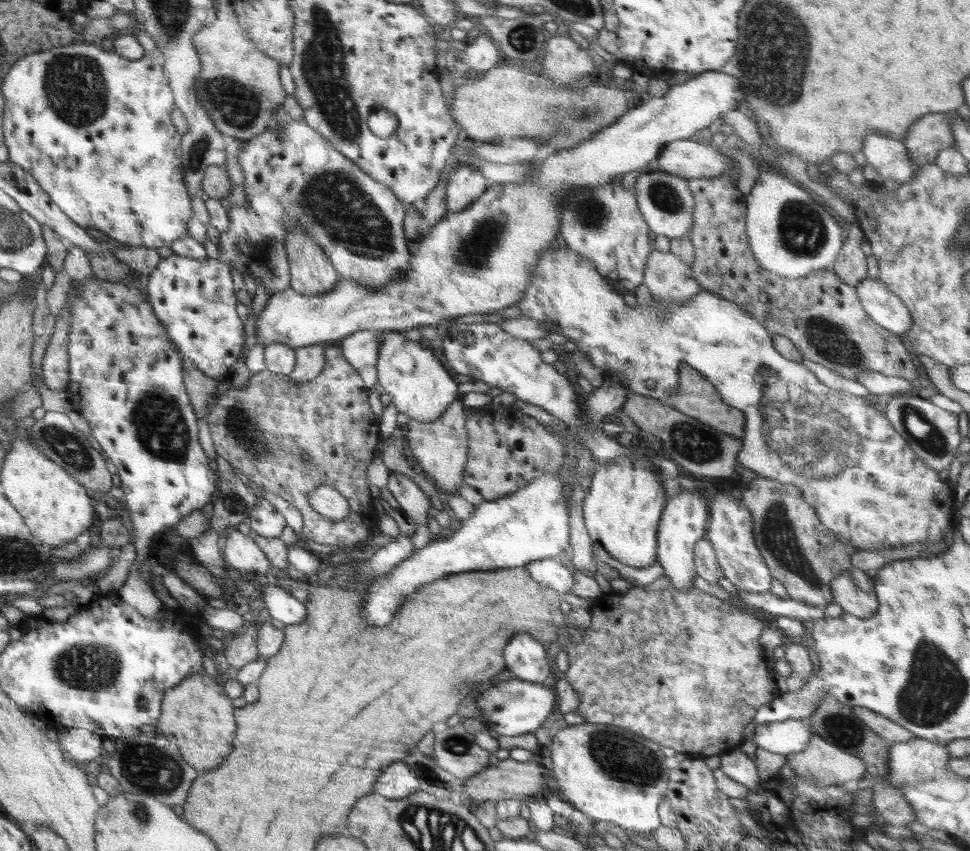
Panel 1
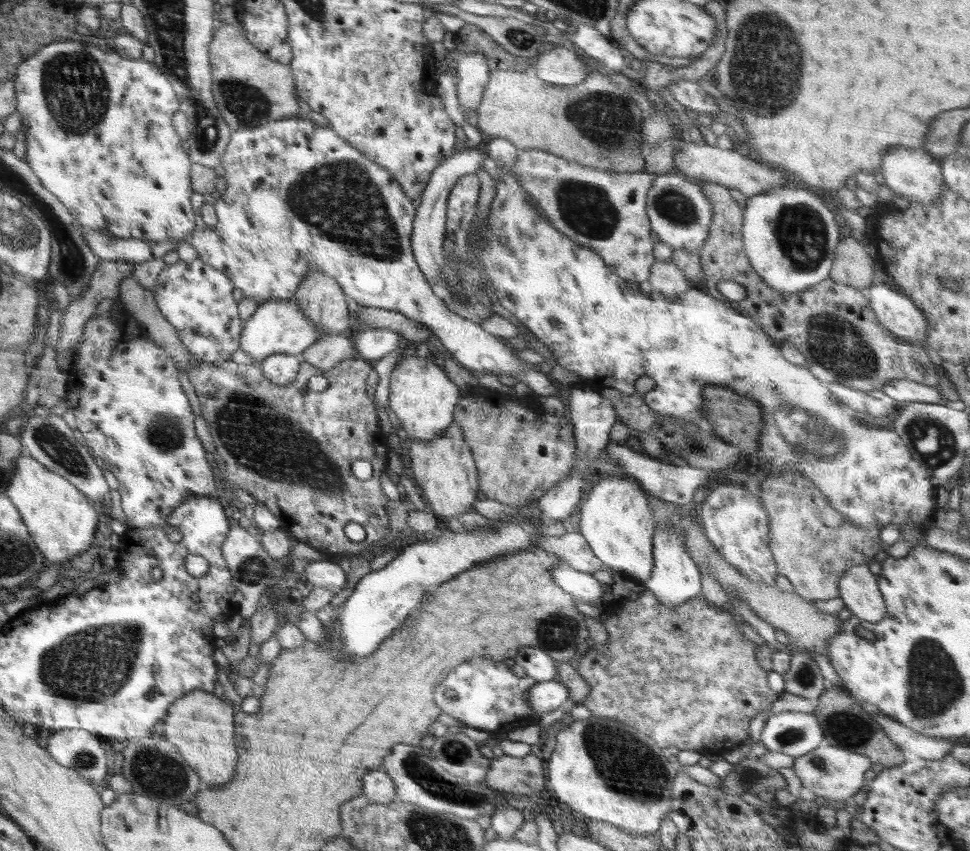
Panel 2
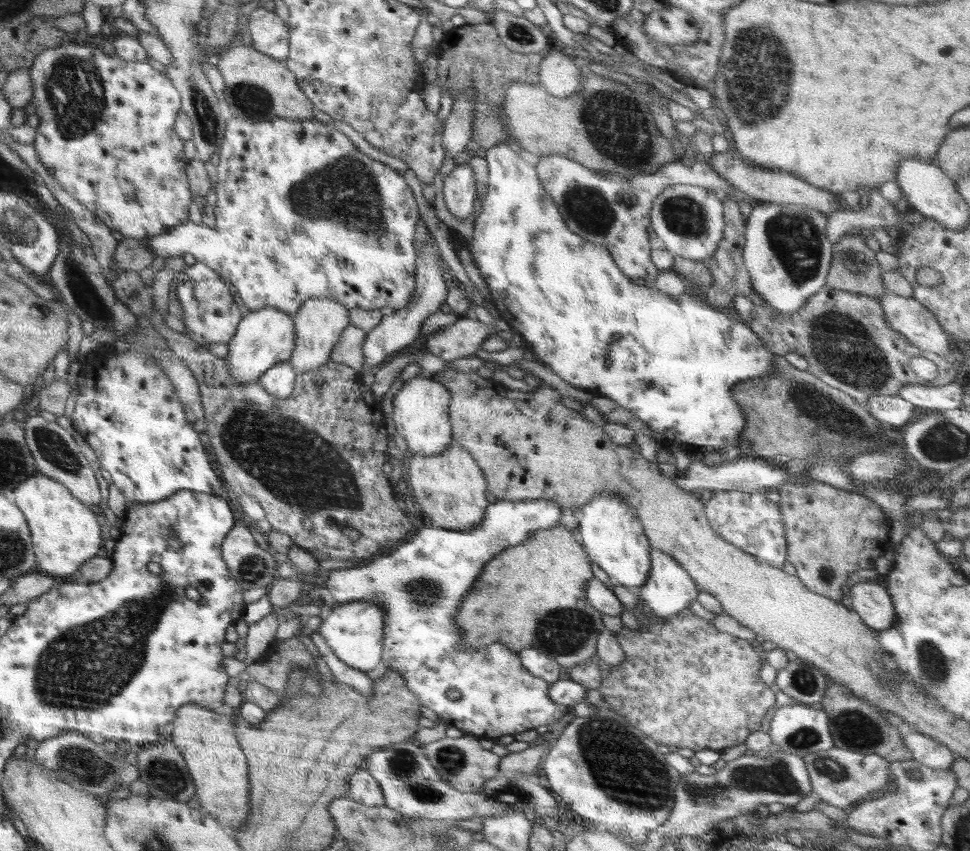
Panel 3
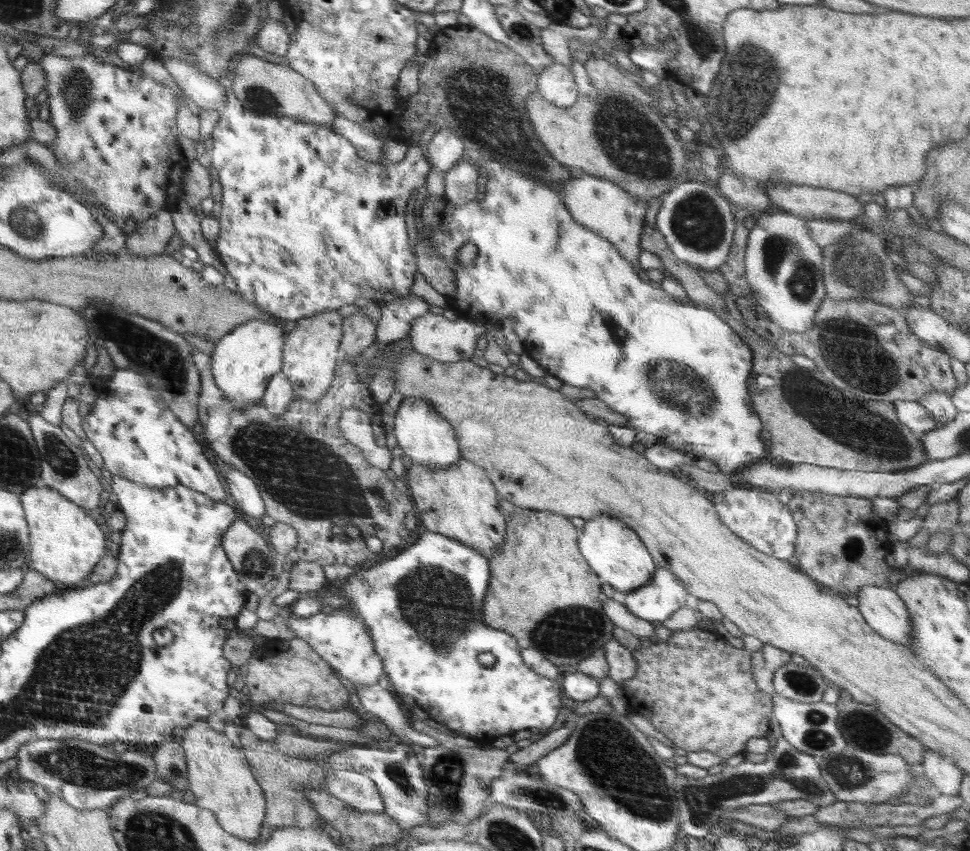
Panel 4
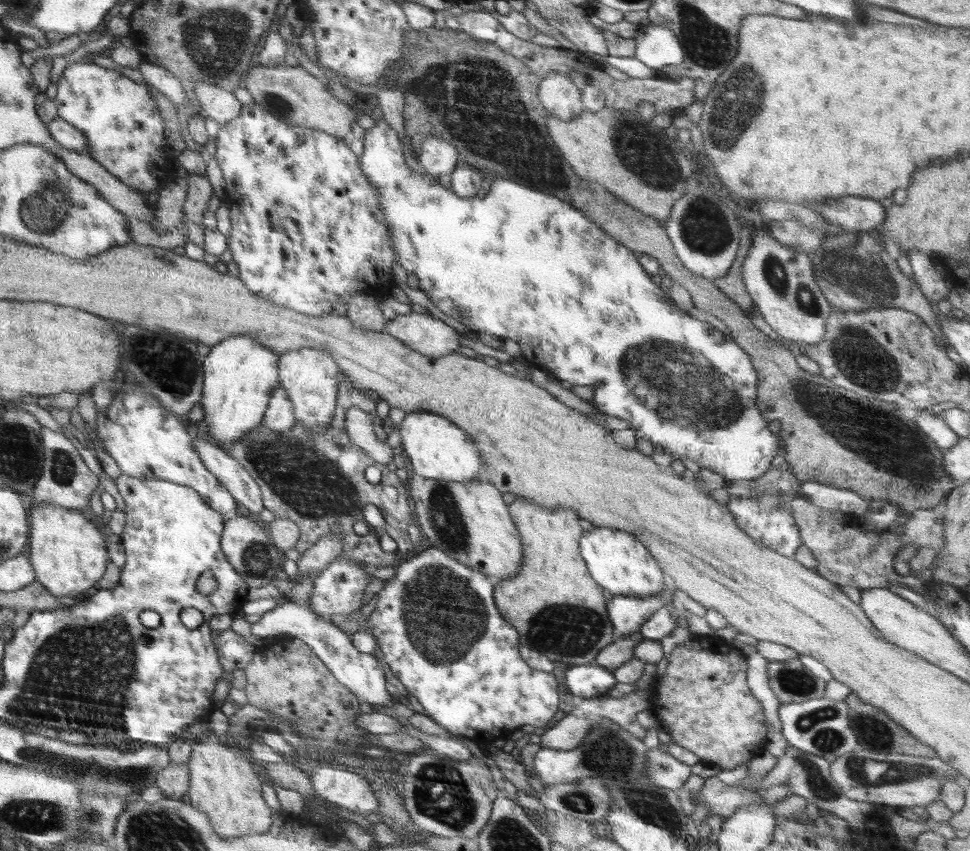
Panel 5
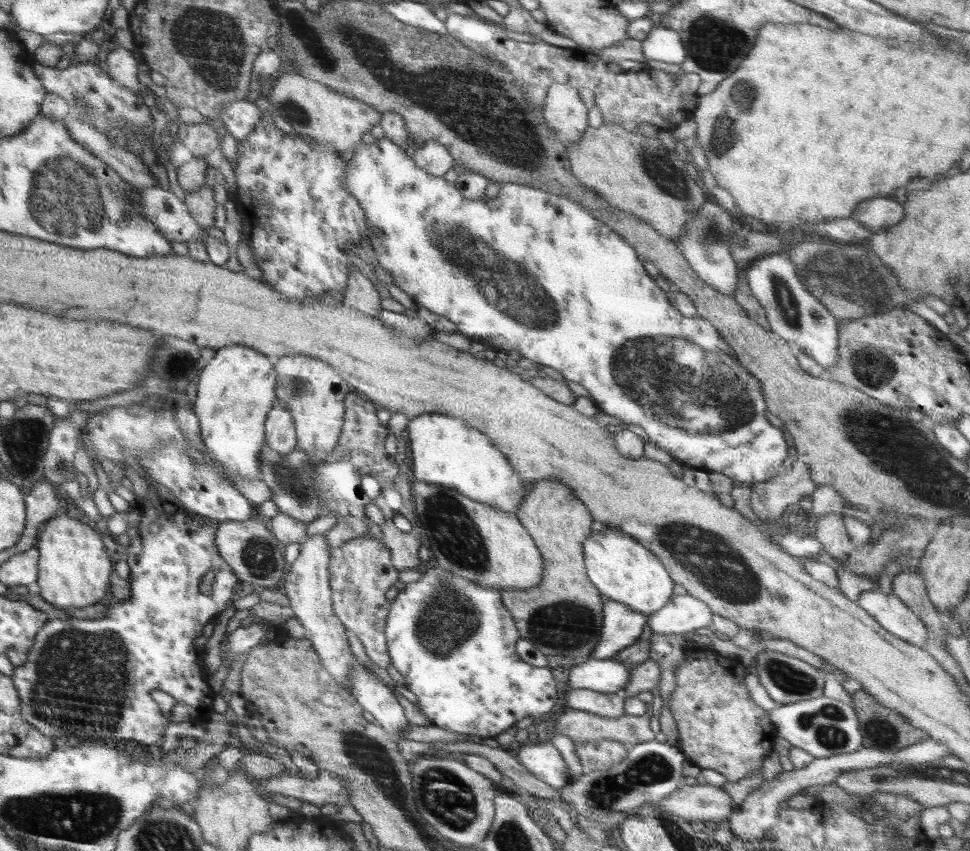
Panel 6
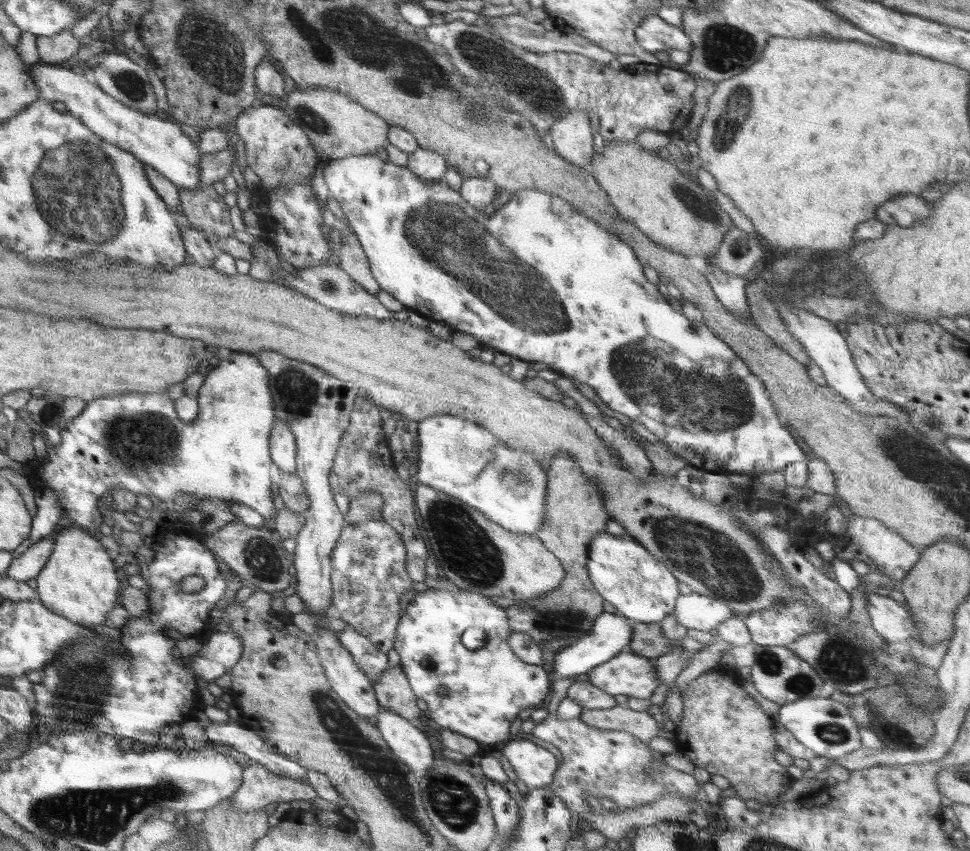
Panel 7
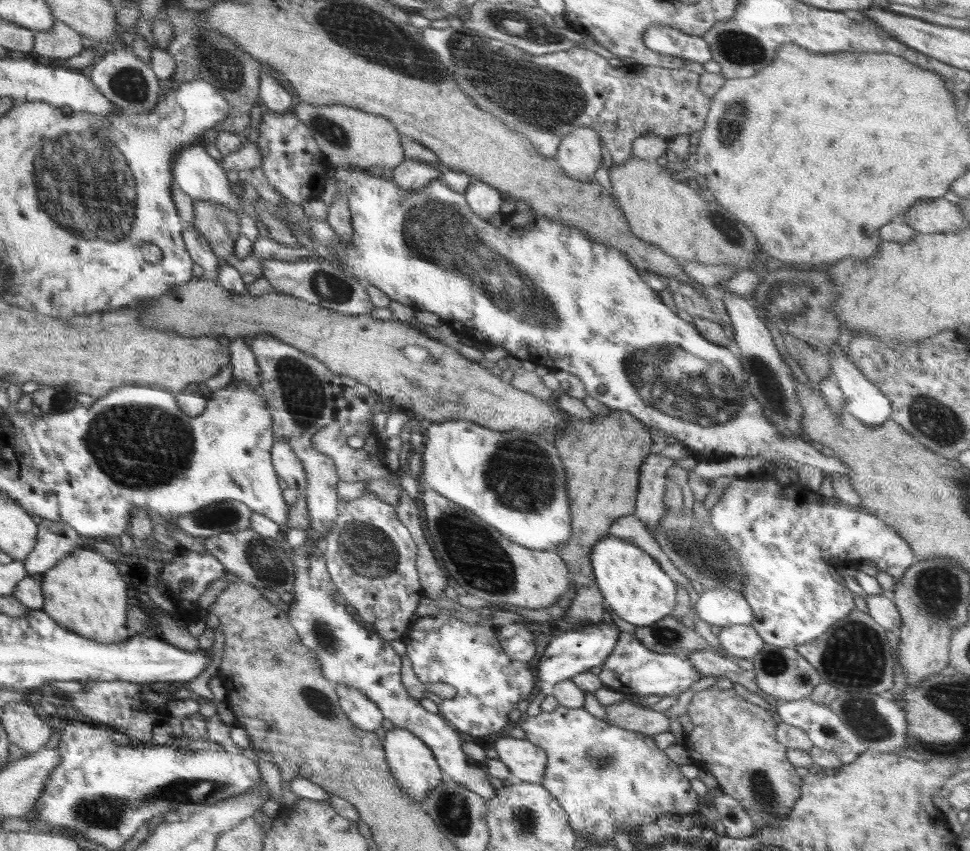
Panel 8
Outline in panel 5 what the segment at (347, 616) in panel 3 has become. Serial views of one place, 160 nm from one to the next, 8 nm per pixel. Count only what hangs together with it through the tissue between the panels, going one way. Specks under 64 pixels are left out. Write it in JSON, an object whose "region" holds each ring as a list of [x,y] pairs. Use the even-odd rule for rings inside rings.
{"region":[[[283,599],[278,606],[261,615],[258,622],[251,624],[251,631],[258,638],[274,638],[278,634],[288,634],[292,638],[295,636],[329,667],[338,682],[344,683],[360,700],[369,703],[370,706],[390,706],[395,702],[386,690],[385,672],[374,655],[358,651],[352,645],[350,636],[341,627],[307,609],[306,606]]]}

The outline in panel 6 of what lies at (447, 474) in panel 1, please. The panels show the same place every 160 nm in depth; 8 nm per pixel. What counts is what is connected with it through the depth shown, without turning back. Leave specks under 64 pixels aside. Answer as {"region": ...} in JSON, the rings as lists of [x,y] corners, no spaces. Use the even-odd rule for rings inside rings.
{"region":[[[415,480],[412,486],[416,522],[442,568],[459,577],[466,576],[481,587],[499,591],[530,588],[540,582],[544,568],[542,553],[514,513],[472,500],[446,486]]]}

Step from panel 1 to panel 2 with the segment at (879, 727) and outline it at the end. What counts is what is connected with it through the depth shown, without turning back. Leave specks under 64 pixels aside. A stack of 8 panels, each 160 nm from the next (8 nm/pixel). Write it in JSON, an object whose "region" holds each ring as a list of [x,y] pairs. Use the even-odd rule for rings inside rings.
{"region":[[[882,714],[874,717],[880,728],[910,757],[938,760],[948,755],[953,747],[950,740],[928,738],[891,717]]]}

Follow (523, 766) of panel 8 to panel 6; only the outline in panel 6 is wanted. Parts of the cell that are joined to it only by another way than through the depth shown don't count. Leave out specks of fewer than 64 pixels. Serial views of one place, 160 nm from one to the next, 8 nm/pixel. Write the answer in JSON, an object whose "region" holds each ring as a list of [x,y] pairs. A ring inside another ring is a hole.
{"region":[[[551,741],[526,742],[516,753],[520,764],[548,786],[558,790],[569,782],[568,765]]]}

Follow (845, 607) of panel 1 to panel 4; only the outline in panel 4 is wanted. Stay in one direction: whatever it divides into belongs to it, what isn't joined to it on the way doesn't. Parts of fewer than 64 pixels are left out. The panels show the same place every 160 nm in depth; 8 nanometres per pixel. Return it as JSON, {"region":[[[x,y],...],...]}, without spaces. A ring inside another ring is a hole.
{"region":[[[868,585],[858,589],[856,596],[857,609],[874,632],[898,644],[913,643],[909,610],[894,588]]]}

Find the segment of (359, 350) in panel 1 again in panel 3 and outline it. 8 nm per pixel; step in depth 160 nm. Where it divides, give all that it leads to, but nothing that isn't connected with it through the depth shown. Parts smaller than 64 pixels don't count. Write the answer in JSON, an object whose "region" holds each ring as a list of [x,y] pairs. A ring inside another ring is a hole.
{"region":[[[430,241],[423,247],[415,247],[417,257],[415,260],[415,289],[411,294],[412,298],[408,301],[407,307],[400,310],[396,309],[396,313],[387,317],[383,316],[380,324],[367,332],[365,341],[363,342],[363,370],[362,382],[364,385],[370,386],[373,382],[373,373],[371,368],[376,367],[378,364],[392,358],[398,354],[399,350],[412,344],[418,335],[425,320],[439,310],[439,306],[447,299],[447,284],[442,276],[441,255],[435,244]]]}

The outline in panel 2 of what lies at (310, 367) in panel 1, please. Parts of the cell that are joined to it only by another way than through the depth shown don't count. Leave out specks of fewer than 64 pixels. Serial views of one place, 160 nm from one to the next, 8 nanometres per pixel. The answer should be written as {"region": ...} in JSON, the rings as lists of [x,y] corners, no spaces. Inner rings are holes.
{"region":[[[350,331],[321,337],[310,345],[304,353],[299,354],[300,360],[316,365],[322,371],[330,370],[341,360],[354,359],[356,347]]]}

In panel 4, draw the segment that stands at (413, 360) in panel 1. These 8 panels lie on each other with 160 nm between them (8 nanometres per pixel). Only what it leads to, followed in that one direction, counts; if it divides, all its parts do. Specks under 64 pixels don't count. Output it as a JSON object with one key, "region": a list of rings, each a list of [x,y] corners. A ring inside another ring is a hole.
{"region":[[[404,397],[394,420],[394,434],[398,439],[398,447],[404,455],[410,456],[414,465],[420,465],[428,470],[446,470],[462,459],[453,427],[438,415],[422,397]]]}

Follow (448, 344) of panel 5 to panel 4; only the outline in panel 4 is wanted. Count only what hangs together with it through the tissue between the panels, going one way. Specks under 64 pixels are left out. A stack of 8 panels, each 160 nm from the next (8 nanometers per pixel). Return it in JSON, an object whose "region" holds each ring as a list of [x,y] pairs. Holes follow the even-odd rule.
{"region":[[[429,311],[412,321],[408,337],[414,351],[440,362],[451,363],[472,358],[477,353],[476,340],[486,332],[484,324],[474,319],[468,320],[456,314],[438,315]]]}

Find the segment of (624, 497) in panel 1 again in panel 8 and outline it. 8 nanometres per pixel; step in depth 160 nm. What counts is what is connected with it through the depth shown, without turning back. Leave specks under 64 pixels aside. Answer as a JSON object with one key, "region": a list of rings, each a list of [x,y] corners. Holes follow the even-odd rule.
{"region":[[[608,535],[593,547],[591,565],[606,606],[636,627],[661,621],[676,606],[677,584],[662,570],[655,558],[634,544]]]}

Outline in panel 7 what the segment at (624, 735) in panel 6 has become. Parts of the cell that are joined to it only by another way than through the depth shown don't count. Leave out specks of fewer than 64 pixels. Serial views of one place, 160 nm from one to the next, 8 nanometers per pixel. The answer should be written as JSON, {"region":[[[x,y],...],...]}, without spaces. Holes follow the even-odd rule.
{"region":[[[617,704],[614,708],[584,710],[579,718],[588,726],[600,730],[624,731],[647,744],[659,733],[656,720],[649,713],[630,710],[624,705]]]}

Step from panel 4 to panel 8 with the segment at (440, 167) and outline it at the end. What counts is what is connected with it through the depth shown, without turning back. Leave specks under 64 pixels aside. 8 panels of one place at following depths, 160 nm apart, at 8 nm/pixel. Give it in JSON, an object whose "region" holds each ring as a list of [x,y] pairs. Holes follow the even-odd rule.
{"region":[[[404,159],[393,171],[392,180],[403,189],[426,187],[439,178],[442,168],[436,168],[430,163]]]}

